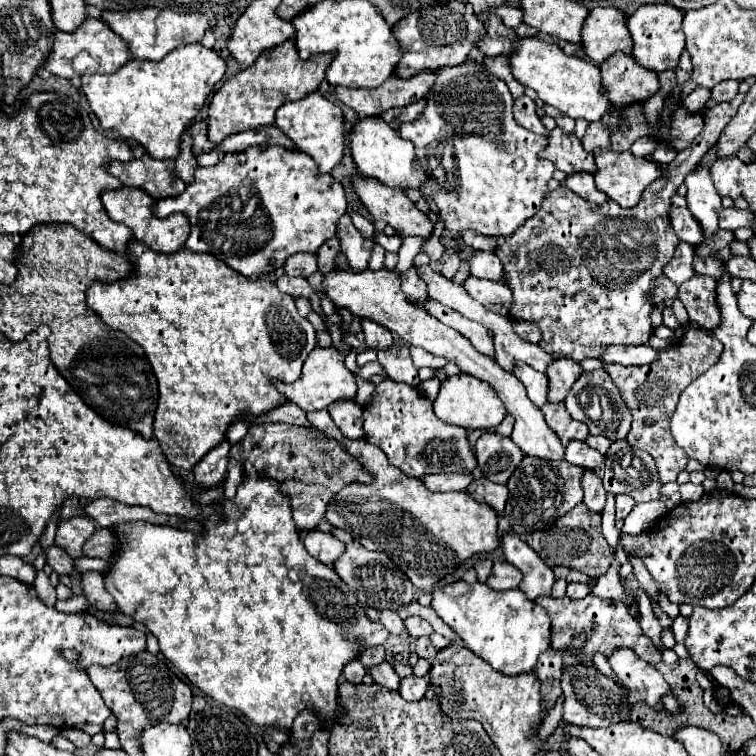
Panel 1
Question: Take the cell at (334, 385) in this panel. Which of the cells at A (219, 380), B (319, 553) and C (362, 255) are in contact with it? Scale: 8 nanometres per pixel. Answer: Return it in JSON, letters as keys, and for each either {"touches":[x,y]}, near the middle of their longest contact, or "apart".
{"A":{"touches":[293,380]},"B":"apart","C":"apart"}

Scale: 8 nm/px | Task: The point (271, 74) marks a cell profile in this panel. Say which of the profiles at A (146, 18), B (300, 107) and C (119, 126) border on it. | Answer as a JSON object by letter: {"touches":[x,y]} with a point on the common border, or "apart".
{"A":"apart","B":{"touches":[290,101]},"C":{"touches":[215,88]}}

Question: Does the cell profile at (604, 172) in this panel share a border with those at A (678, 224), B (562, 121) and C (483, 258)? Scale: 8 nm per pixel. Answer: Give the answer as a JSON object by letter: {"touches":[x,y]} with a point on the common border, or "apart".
{"A":"apart","B":"apart","C":"apart"}

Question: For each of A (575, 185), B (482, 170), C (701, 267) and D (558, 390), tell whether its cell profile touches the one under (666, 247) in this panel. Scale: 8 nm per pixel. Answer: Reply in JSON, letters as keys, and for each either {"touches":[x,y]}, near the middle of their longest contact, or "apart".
{"A":{"touches":[584,198]},"B":{"touches":[526,221]},"C":"apart","D":{"touches":[567,358]}}

